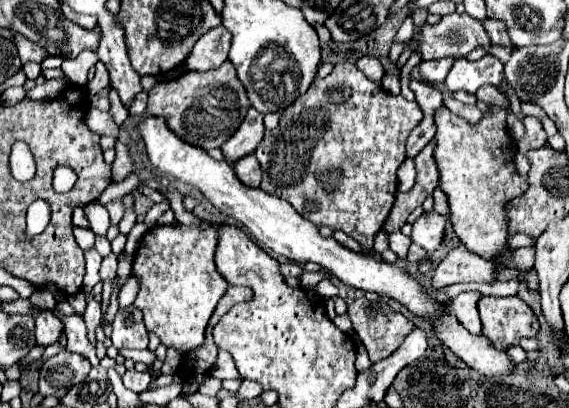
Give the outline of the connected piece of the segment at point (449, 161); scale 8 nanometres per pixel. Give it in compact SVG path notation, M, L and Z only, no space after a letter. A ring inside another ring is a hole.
M490 106L490 114L480 120L478 126L470 126L464 122L464 118L452 114L448 108L440 108L434 114L436 122L436 162L440 170L440 188L448 194L450 200L450 218L454 224L454 232L458 238L466 244L466 248L486 260L494 260L502 250L506 250L506 214L504 206L508 200L520 196L528 188L528 178L518 176L514 170L514 154L516 154L516 142L512 142L508 128L506 128L506 112Z

